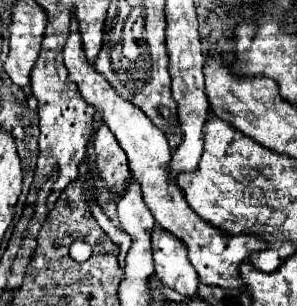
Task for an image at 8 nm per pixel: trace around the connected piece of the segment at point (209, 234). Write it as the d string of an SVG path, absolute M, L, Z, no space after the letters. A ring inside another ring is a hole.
M71 23L71 35L65 41L63 59L65 59L65 67L69 71L69 81L77 83L83 99L101 113L103 121L109 125L109 129L117 137L121 149L125 149L133 179L137 179L137 183L141 185L143 201L147 203L149 211L153 213L157 225L167 229L169 233L173 233L187 245L189 261L197 269L201 283L209 283L209 285L217 285L217 287L225 287L225 289L235 289L235 287L245 289L245 285L241 283L241 277L237 273L237 263L243 263L253 251L267 249L269 243L261 243L259 239L253 239L253 235L233 235L233 239L229 239L229 235L221 235L221 231L217 231L215 227L209 227L187 205L185 195L181 195L181 189L177 187L177 183L173 179L169 179L171 147L167 143L165 133L161 129L157 129L139 107L133 107L127 101L123 101L121 97L117 97L113 87L109 87L105 83L105 79L101 79L101 75L97 75L97 71L93 69L93 65L85 59L85 55L81 51L81 37L77 31L77 23Z

